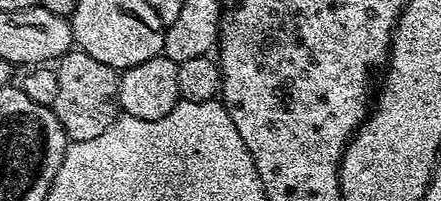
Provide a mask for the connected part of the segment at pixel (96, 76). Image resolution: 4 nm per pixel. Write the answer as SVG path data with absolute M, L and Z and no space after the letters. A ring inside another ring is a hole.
M73 48L60 58L55 71L58 75L58 96L50 108L58 123L62 123L69 142L95 139L97 135L102 135L102 131L106 131L106 127L110 127L121 112L118 70L106 67L106 63L98 63L98 59L86 55L81 49Z

